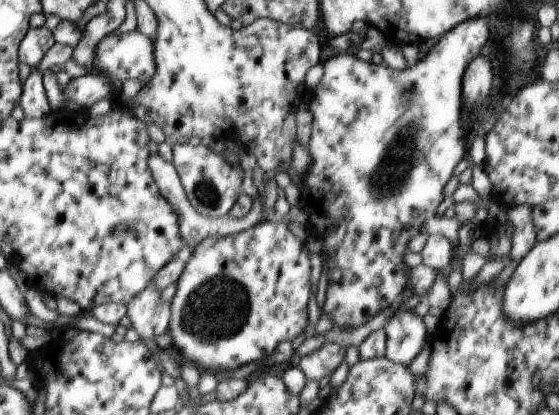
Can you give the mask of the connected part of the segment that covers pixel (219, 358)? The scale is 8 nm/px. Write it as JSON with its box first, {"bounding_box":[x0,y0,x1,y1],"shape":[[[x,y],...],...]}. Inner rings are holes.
{"bounding_box":[167,220,312,374],"shape":[[[270,220],[255,225],[250,229],[226,235],[226,237],[206,237],[204,241],[200,241],[194,249],[191,250],[191,255],[186,261],[186,267],[177,281],[177,289],[175,296],[170,302],[170,321],[167,333],[171,337],[171,346],[174,350],[180,353],[183,364],[190,361],[202,373],[210,371],[215,374],[222,369],[238,369],[249,363],[256,361],[265,361],[264,357],[271,356],[276,350],[276,347],[284,341],[293,341],[296,337],[306,332],[309,326],[308,317],[308,298],[310,297],[310,277],[312,277],[312,265],[310,265],[310,255],[304,242],[295,237],[288,229],[287,225],[280,222],[274,223]]]}

